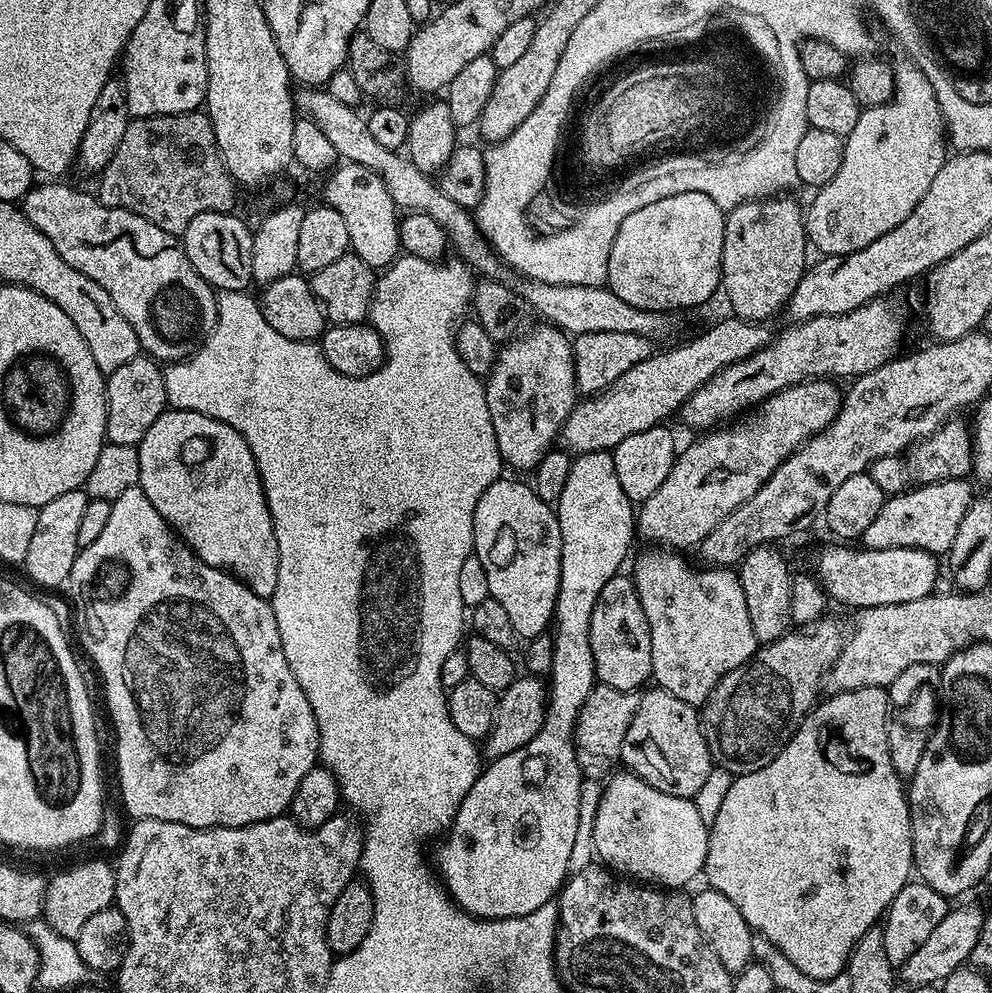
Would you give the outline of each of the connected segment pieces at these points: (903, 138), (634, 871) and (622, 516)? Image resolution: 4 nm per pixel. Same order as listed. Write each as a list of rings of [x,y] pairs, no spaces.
[[[911,62],[896,64],[896,93],[888,104],[874,104],[861,111],[854,130],[844,137],[844,153],[842,166],[838,174],[826,182],[815,193],[812,205],[806,208],[806,231],[813,249],[817,248],[824,256],[845,256],[854,250],[862,250],[874,242],[874,238],[882,238],[882,234],[890,234],[894,226],[898,226],[922,202],[922,194],[930,190],[930,182],[934,182],[938,170],[942,170],[946,159],[946,129],[938,98],[931,84],[924,77],[924,72]]]
[[[620,770],[603,785],[600,793],[592,831],[594,852],[609,869],[625,877],[680,890],[685,887],[683,884],[703,873],[708,829],[692,800],[660,792],[640,776]]]
[[[611,451],[607,452],[582,452],[573,459],[570,466],[570,478],[566,481],[566,487],[562,490],[562,498],[554,505],[554,511],[558,518],[558,526],[562,534],[562,574],[560,575],[560,589],[556,599],[556,614],[554,617],[554,631],[551,633],[553,642],[553,664],[550,673],[550,695],[548,698],[548,713],[544,719],[542,730],[526,742],[514,754],[506,754],[502,758],[491,761],[481,771],[480,777],[470,786],[470,794],[462,798],[462,806],[458,806],[456,816],[452,819],[452,825],[448,827],[443,837],[444,845],[436,852],[436,864],[440,867],[439,879],[448,890],[454,903],[464,912],[472,916],[479,916],[482,920],[501,920],[502,918],[518,918],[522,914],[531,914],[538,910],[538,906],[546,906],[557,899],[558,893],[564,886],[565,880],[570,875],[570,854],[574,854],[574,838],[578,838],[578,826],[580,825],[580,791],[585,777],[580,774],[580,767],[576,761],[576,723],[578,714],[586,702],[586,698],[592,693],[598,681],[594,670],[594,654],[590,650],[590,614],[594,610],[594,602],[598,602],[598,594],[602,594],[602,586],[610,582],[621,571],[624,559],[628,556],[628,547],[632,544],[632,532],[634,536],[634,504],[626,498],[626,490],[618,482],[618,474],[614,470],[614,458]]]

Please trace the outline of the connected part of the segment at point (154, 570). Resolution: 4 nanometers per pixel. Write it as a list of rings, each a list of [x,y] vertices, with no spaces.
[[[138,486],[118,494],[118,498],[112,501],[106,527],[94,542],[90,542],[90,546],[80,549],[72,573],[68,575],[68,584],[76,584],[76,608],[80,611],[80,624],[84,627],[84,648],[92,655],[92,660],[104,679],[108,712],[116,727],[116,772],[120,775],[123,811],[128,811],[136,820],[178,822],[191,828],[237,828],[285,815],[291,809],[298,782],[302,782],[306,770],[317,767],[320,735],[314,710],[298,678],[294,678],[290,662],[286,662],[271,603],[265,597],[254,594],[254,590],[250,590],[235,576],[202,562],[202,558],[198,558],[172,531],[162,514],[154,510],[150,498],[146,498]]]

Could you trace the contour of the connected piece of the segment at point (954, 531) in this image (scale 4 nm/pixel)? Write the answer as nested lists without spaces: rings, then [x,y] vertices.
[[[967,479],[943,480],[933,484],[920,484],[911,490],[905,490],[899,496],[885,499],[882,510],[878,510],[878,518],[870,522],[862,537],[863,547],[866,548],[921,548],[933,554],[947,553],[952,547],[954,538],[958,534],[958,526],[962,526],[962,518],[974,499],[974,491],[968,485]]]

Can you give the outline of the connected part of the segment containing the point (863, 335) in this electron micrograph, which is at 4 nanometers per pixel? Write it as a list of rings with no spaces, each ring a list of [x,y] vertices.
[[[886,295],[858,306],[858,310],[850,310],[850,314],[815,316],[789,323],[789,328],[777,336],[775,333],[765,348],[750,354],[750,358],[742,358],[726,366],[714,374],[710,382],[694,390],[682,407],[685,422],[692,428],[712,430],[721,422],[739,417],[743,408],[751,404],[759,406],[774,393],[795,384],[806,380],[840,378],[836,376],[855,378],[895,360],[903,349],[900,347],[904,344],[904,331],[908,328],[908,312],[902,301],[892,299],[896,298]]]

